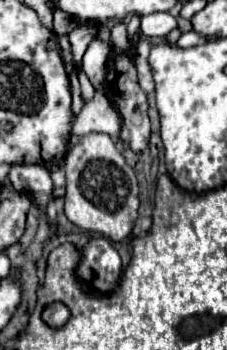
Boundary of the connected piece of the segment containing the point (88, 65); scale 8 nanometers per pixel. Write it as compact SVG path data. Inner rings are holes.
M94 37L94 41L88 45L88 49L84 53L82 69L96 89L104 87L106 63L108 63L108 45L104 41L100 41L98 37Z

